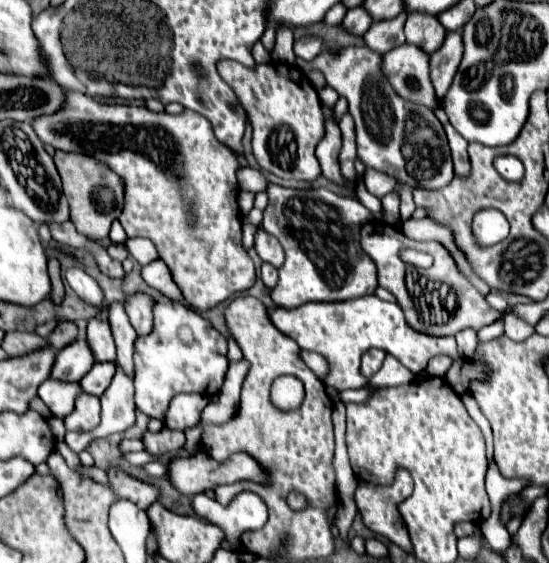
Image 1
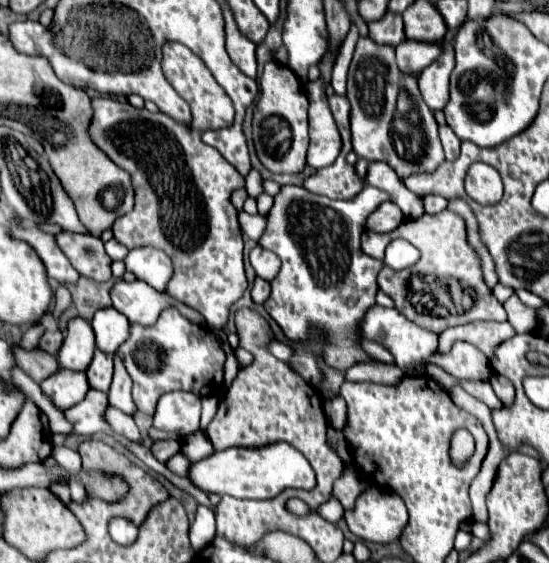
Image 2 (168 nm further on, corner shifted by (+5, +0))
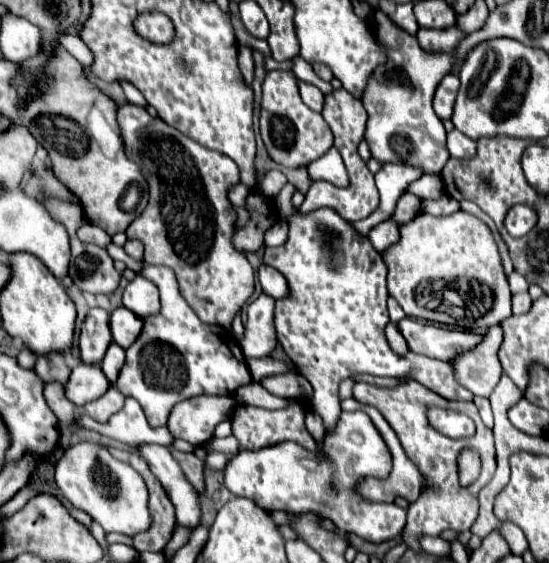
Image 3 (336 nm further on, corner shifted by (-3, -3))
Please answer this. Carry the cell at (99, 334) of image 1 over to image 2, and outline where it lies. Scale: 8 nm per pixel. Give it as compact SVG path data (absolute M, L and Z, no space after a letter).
M115 308L97 310L91 324L95 330L97 348L107 354L113 354L129 336L129 320Z

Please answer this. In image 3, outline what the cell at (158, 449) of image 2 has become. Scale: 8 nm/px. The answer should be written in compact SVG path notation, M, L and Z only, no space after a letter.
M171 449L173 459L181 465L185 477L189 479L189 483L197 489L203 491L203 461L199 457L195 457L193 453L181 453L177 449Z

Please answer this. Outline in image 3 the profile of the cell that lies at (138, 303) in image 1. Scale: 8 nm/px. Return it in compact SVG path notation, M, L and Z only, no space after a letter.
M137 275L123 291L123 305L139 317L155 315L161 309L159 291L151 281Z

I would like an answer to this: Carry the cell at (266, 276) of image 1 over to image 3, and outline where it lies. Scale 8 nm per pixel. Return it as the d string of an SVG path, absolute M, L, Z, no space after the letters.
M261 293L251 305L249 305L249 321L245 325L245 337L241 341L243 355L249 357L267 357L275 343L275 327L273 327L273 309L275 299Z

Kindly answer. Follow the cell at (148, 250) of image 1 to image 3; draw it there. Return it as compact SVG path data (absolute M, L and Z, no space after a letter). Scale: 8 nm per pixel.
M143 261L141 275L157 285L161 293L161 313L143 319L141 335L127 349L127 361L125 361L125 369L121 369L121 377L117 379L117 389L125 397L135 397L139 405L143 407L149 423L157 427L157 425L167 425L169 411L175 403L195 395L233 395L241 385L247 385L251 381L251 373L247 369L245 355L241 353L241 349L237 347L237 343L227 331L219 327L209 327L209 325L203 327L203 321L195 315L195 311L183 299L175 271L171 267L151 265Z

